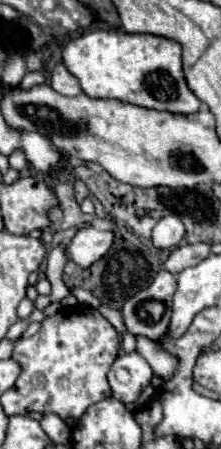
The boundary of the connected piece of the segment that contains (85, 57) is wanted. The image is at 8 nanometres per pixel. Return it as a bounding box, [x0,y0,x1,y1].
[62,30,200,114]

